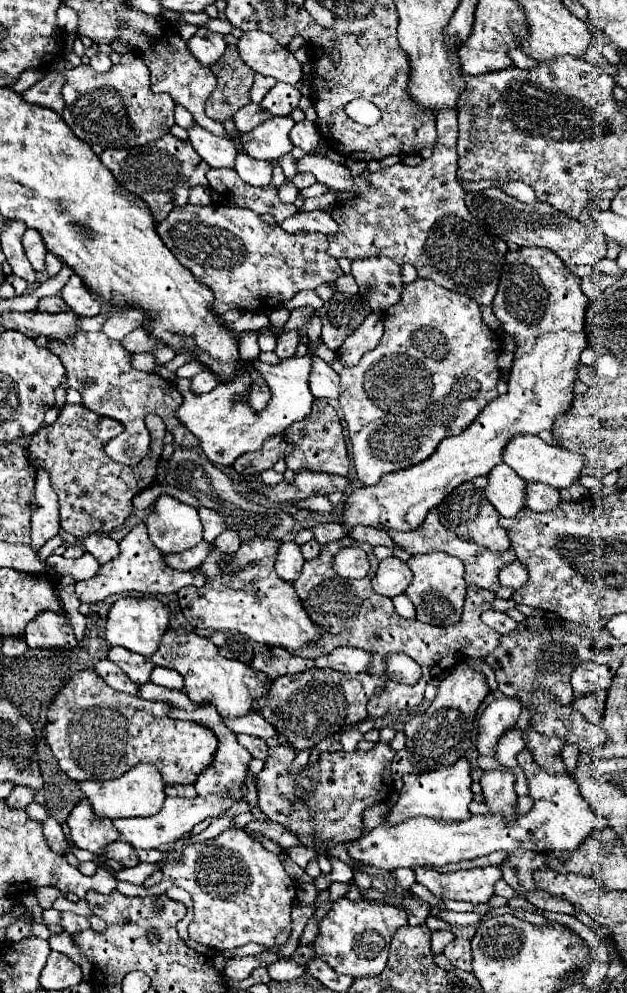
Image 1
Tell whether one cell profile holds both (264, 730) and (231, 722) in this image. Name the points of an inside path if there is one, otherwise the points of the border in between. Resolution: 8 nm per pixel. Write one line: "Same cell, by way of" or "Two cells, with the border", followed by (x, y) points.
Same cell, by way of (248, 726)

